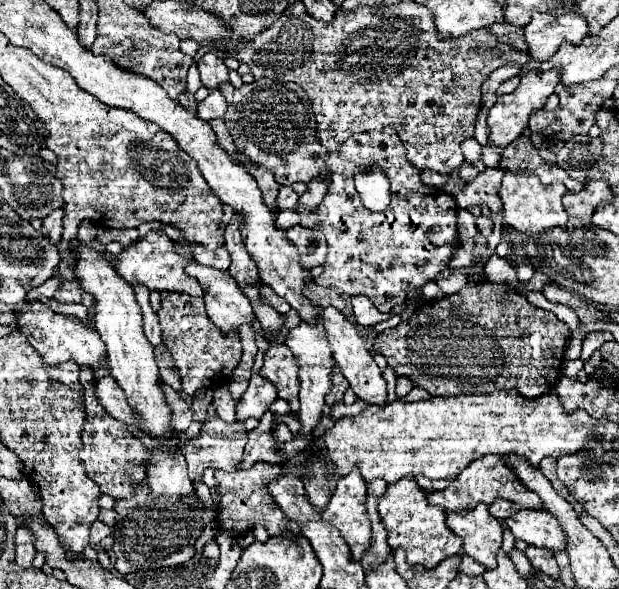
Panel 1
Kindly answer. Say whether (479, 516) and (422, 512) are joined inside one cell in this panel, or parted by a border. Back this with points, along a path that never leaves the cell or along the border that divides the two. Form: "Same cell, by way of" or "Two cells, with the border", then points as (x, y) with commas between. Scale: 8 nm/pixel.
Two cells, with the border (447, 511), (447, 523), (450, 527), (450, 530), (452, 530), (454, 534), (457, 534), (463, 540), (462, 552)

